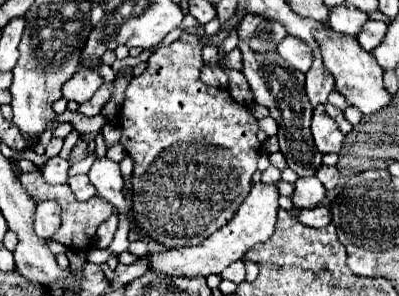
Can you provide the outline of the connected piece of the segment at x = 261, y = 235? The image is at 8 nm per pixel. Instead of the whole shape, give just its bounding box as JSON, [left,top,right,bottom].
[150,183,278,277]

